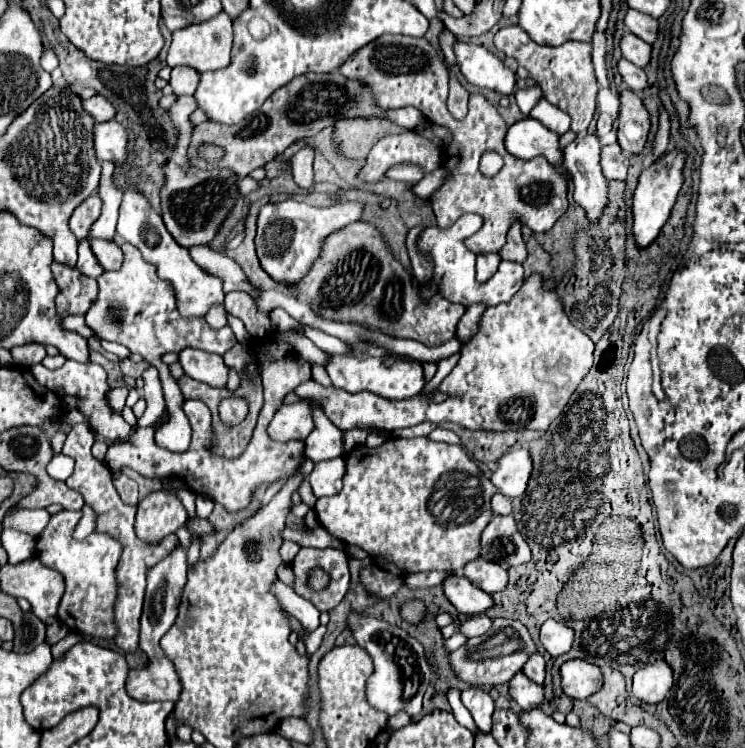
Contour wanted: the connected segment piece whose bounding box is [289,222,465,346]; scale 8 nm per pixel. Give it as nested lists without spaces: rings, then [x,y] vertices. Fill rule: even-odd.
[[[357,222],[351,224],[327,238],[327,246],[323,246],[323,252],[319,260],[313,264],[311,272],[297,284],[295,288],[289,288],[293,294],[305,294],[311,298],[311,304],[317,304],[321,308],[321,316],[329,320],[355,320],[361,324],[367,324],[371,328],[379,328],[381,332],[395,336],[395,338],[411,338],[417,342],[423,342],[425,346],[441,346],[449,342],[455,336],[455,328],[459,318],[465,312],[465,306],[453,304],[445,300],[439,292],[433,294],[429,300],[423,300],[419,290],[415,290],[411,282],[411,274],[401,266],[401,262],[395,260],[387,240],[379,234],[379,230],[373,224]]]

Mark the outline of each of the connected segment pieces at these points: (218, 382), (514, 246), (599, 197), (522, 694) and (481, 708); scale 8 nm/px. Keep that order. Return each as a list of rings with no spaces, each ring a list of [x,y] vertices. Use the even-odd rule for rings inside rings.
[[[185,348],[183,352],[179,352],[179,362],[187,376],[201,380],[213,388],[225,388],[229,368],[225,366],[221,354]]]
[[[513,224],[509,234],[507,234],[507,244],[503,246],[503,250],[499,252],[499,256],[503,260],[513,260],[513,262],[525,262],[527,258],[527,248],[525,248],[525,240],[521,236],[521,226]]]
[[[579,136],[575,142],[571,142],[565,148],[565,168],[571,172],[571,182],[575,186],[573,200],[585,210],[585,216],[591,224],[599,224],[605,208],[607,208],[607,180],[603,176],[601,164],[599,164],[599,154],[601,154],[601,144],[597,136]]]
[[[519,672],[519,676],[513,676],[513,680],[509,682],[509,694],[525,712],[539,708],[545,700],[543,688],[537,686],[533,680],[527,680],[527,676],[523,676],[523,672]]]
[[[467,688],[461,692],[461,700],[465,704],[465,708],[471,712],[477,728],[483,728],[485,732],[491,732],[491,716],[493,716],[493,698],[489,696],[489,692],[481,690],[481,688]]]

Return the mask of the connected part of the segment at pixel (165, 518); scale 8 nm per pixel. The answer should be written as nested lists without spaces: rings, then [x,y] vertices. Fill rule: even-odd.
[[[165,490],[151,492],[139,502],[135,530],[139,538],[157,544],[171,532],[177,532],[187,522],[187,510],[181,500]]]

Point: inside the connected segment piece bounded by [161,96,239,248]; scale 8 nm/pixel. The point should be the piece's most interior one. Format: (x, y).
(195, 202)

